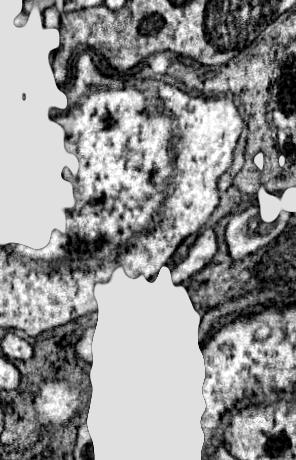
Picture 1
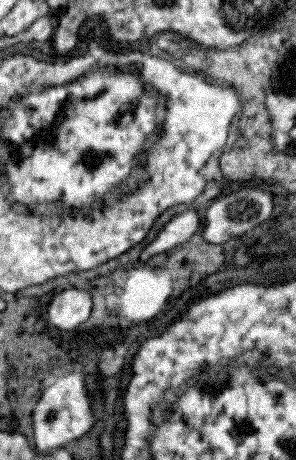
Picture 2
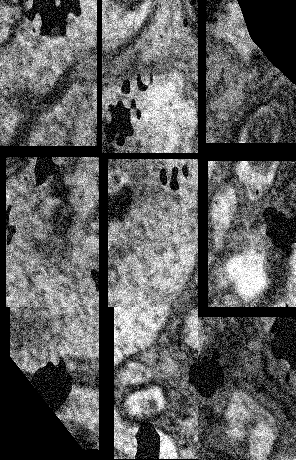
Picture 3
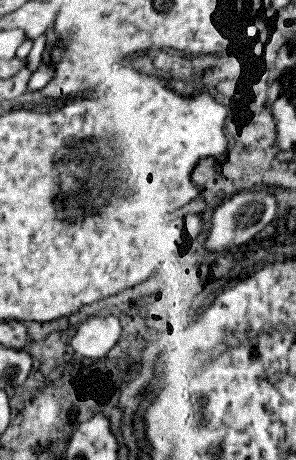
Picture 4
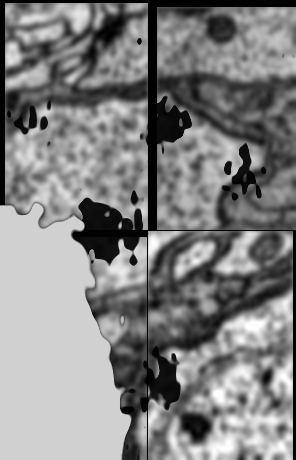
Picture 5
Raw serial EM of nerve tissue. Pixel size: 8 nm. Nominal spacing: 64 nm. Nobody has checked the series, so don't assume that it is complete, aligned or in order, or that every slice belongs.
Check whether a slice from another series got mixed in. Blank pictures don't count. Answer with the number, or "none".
none

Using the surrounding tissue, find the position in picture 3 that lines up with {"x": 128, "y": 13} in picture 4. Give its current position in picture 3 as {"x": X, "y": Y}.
{"x": 33, "y": 52}

